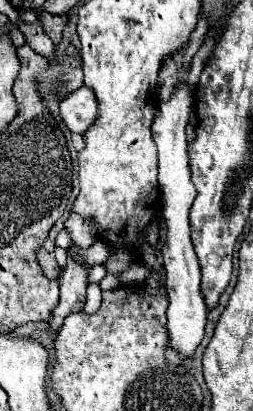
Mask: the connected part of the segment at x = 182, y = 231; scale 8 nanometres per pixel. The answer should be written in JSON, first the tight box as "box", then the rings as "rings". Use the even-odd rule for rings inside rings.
{"box":[153,74,207,358],"rings":[[[187,74],[183,76],[179,88],[167,102],[161,102],[153,120],[153,140],[159,150],[159,186],[163,194],[163,218],[167,226],[167,240],[161,248],[163,254],[163,268],[165,268],[165,286],[169,294],[169,308],[167,308],[167,336],[169,348],[179,352],[183,358],[191,358],[197,346],[203,340],[203,330],[207,322],[207,308],[201,296],[201,272],[199,262],[191,244],[191,230],[189,230],[189,210],[197,196],[197,190],[191,182],[189,170],[189,156],[187,156],[187,120],[193,108],[193,98],[189,96],[187,88]]]}

